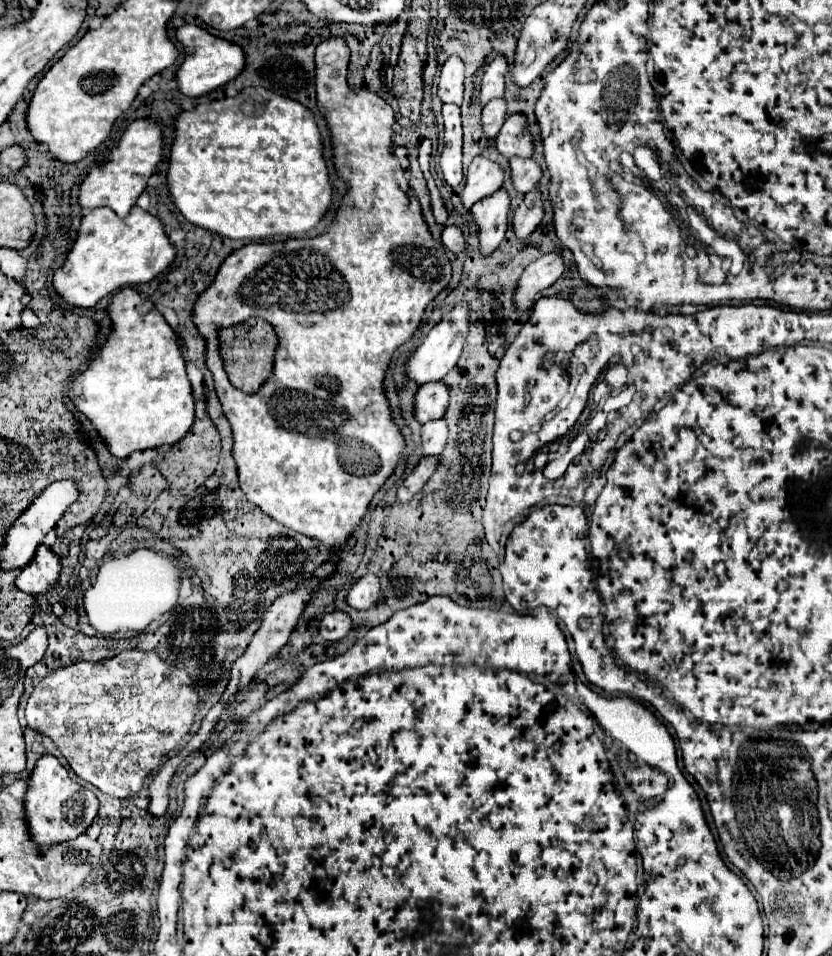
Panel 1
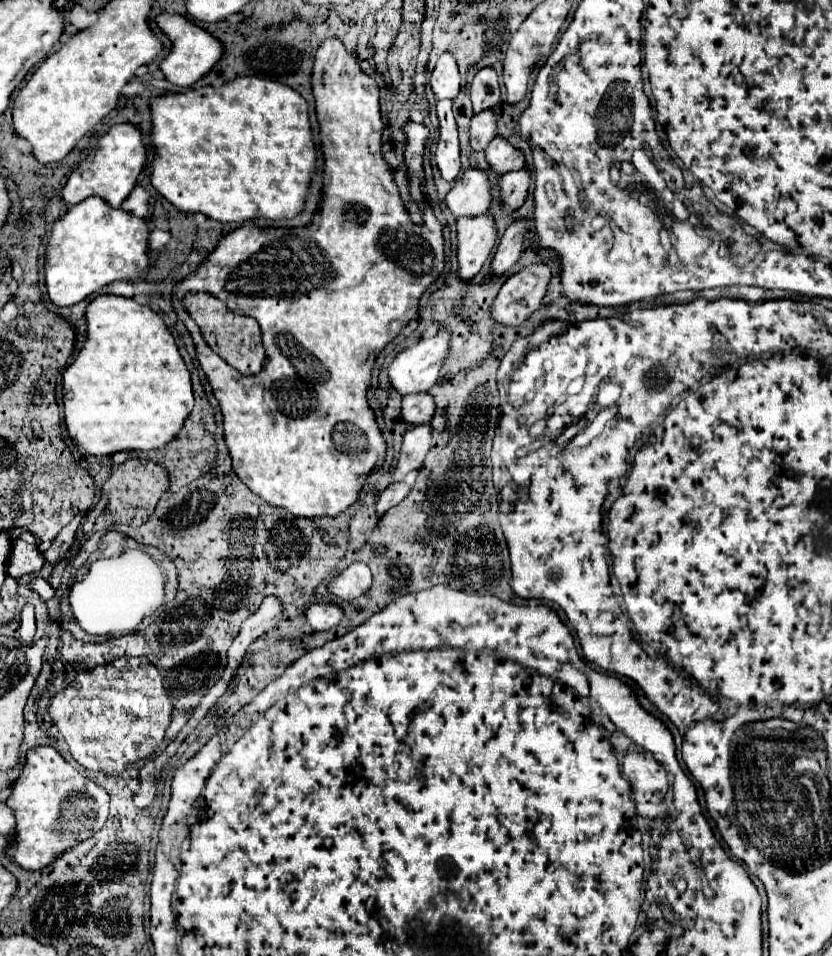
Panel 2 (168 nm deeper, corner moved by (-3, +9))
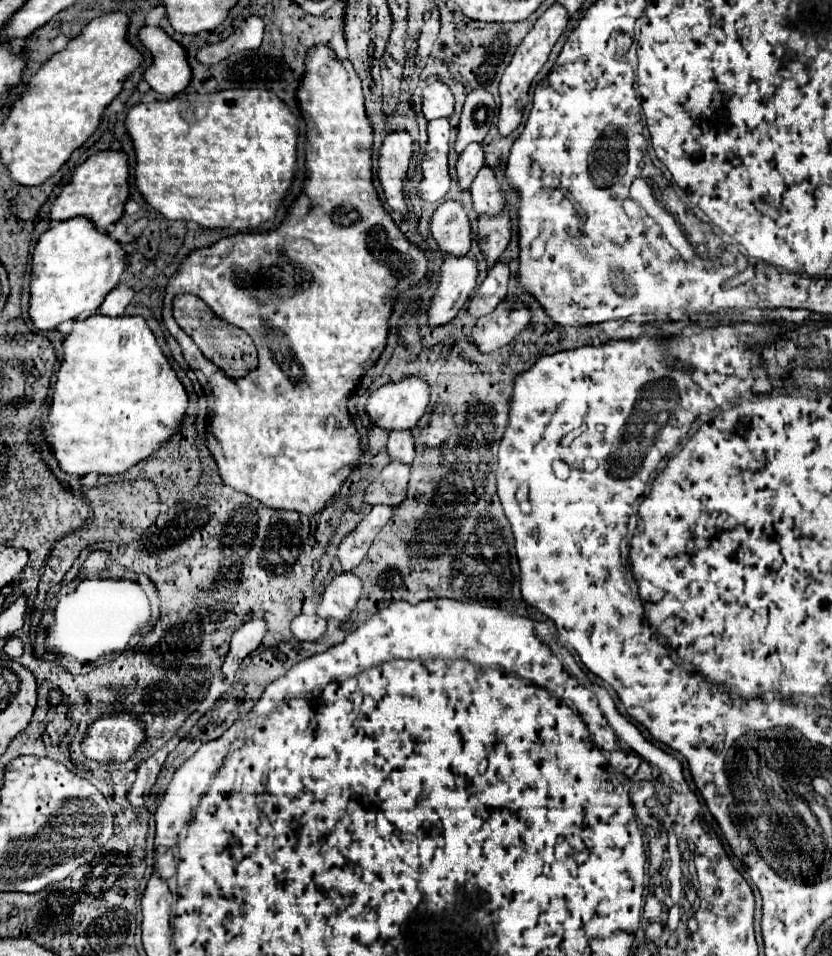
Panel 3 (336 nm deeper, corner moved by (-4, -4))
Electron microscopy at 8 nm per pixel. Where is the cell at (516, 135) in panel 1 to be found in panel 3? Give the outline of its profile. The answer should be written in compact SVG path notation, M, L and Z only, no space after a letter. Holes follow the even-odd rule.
M482 168L470 186L474 212L478 216L496 216L504 208L504 194L498 188L498 180L490 168Z

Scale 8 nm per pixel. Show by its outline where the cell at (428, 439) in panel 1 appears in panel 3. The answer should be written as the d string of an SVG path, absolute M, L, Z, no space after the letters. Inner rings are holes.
M388 464L364 490L364 504L398 506L406 498L410 466Z

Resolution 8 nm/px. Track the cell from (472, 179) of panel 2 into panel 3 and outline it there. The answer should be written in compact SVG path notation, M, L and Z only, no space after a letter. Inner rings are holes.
M454 200L442 202L430 220L430 232L444 258L446 256L460 258L468 254L472 232L468 216L460 202Z

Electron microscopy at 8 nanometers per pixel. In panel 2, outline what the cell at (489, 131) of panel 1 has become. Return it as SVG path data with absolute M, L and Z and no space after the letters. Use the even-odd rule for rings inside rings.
M485 109L471 119L471 147L475 151L483 151L497 135L497 119L499 115L493 109Z

